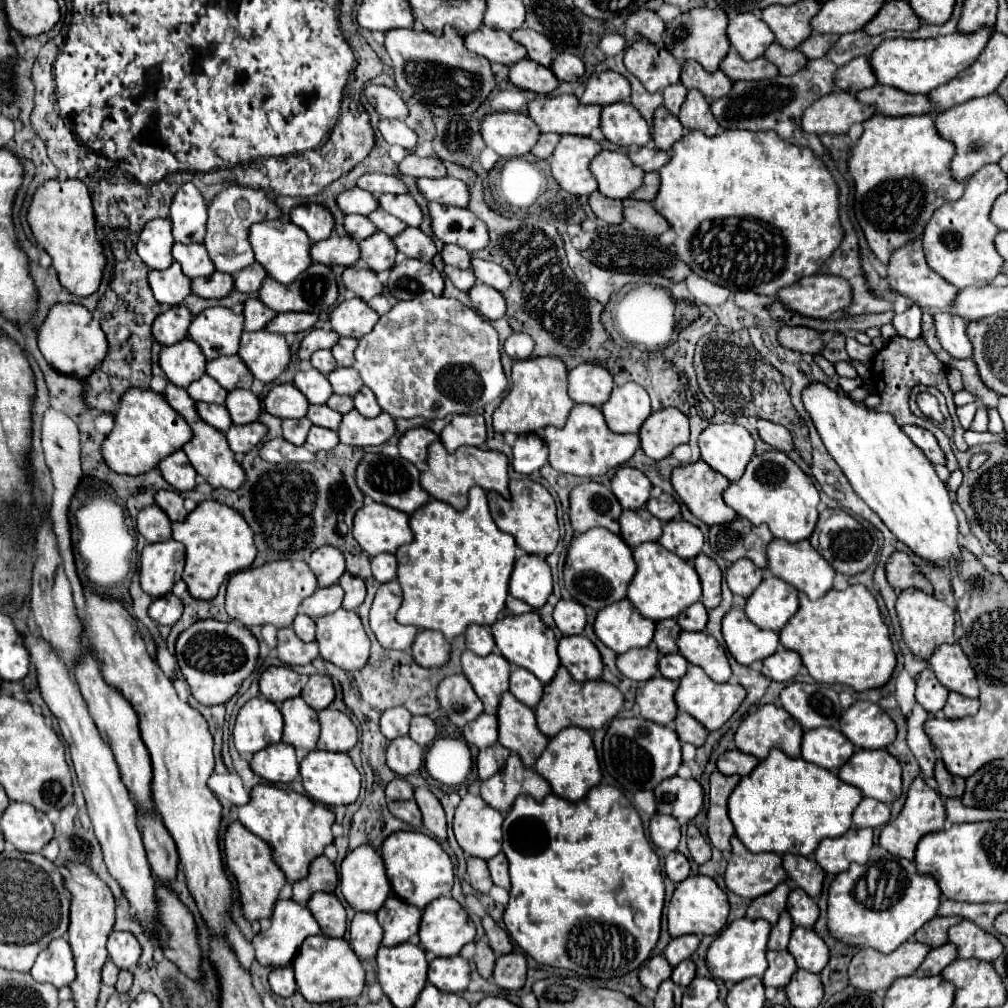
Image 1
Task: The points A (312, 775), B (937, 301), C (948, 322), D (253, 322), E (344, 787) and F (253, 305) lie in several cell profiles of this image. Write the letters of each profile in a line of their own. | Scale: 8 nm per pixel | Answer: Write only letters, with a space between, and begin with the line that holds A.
A E
B
C
D F

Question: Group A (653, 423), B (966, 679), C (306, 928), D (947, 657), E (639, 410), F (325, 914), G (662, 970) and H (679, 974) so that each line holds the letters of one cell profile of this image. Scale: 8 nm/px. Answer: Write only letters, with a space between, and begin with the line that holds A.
A
B D
C
E
F
G
H

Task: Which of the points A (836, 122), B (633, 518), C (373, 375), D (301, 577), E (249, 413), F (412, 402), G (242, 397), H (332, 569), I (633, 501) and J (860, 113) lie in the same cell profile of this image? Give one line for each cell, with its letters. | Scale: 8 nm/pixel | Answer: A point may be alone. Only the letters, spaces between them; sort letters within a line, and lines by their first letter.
A J
B
C F
D
E G
H
I

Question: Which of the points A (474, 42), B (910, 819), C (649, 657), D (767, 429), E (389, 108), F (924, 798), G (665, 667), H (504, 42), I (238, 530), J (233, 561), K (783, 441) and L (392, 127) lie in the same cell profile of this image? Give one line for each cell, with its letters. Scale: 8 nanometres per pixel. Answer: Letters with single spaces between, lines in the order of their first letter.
A H
B F
C
D K
E
G
I J
L

